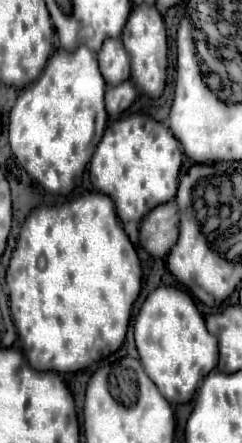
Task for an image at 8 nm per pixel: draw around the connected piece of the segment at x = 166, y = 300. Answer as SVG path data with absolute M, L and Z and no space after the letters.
M158 286L148 294L134 320L134 338L146 374L172 404L188 402L198 382L218 362L218 340L206 330L192 296L174 286Z

